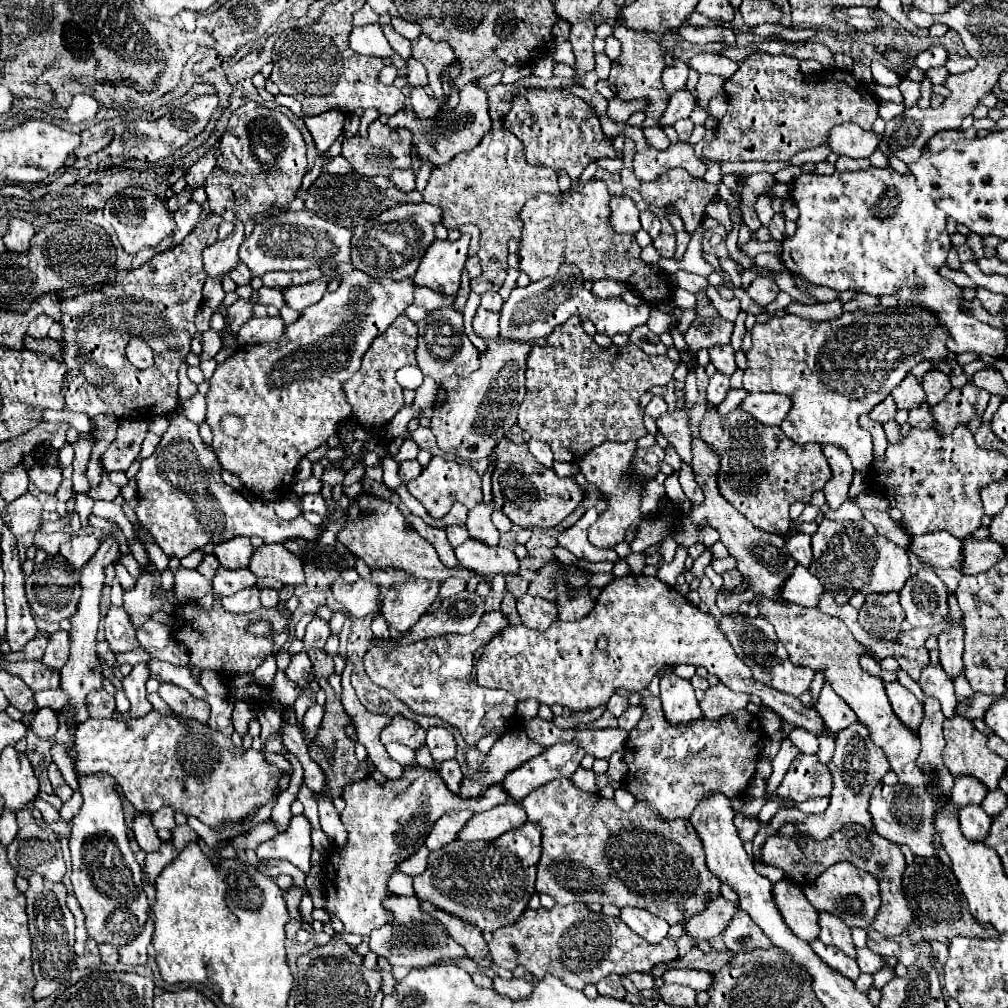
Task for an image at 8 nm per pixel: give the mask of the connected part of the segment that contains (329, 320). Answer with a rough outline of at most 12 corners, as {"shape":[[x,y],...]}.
{"shape":[[350,271],[208,379],[220,465],[276,501],[414,303]]}

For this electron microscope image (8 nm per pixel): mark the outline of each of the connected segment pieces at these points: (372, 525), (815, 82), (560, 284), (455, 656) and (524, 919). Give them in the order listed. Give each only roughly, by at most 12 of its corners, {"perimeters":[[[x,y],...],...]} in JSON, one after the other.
{"perimeters":[[[354,499],[338,533],[370,569],[422,579],[476,575],[448,569],[434,547],[406,529],[394,503]],[[752,53],[726,79],[704,157],[788,161],[878,99],[852,73],[804,77]],[[574,265],[516,287],[500,339],[534,343],[570,315],[608,337],[646,325],[650,307],[598,299]],[[506,625],[372,647],[378,687],[468,745],[518,725],[518,699],[472,679],[474,651]],[[584,903],[526,909],[488,947],[582,991],[678,957]]]}

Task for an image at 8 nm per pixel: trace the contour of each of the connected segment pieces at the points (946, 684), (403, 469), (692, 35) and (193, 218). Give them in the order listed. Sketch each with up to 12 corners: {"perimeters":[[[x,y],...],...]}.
{"perimeters":[[[928,663],[920,689],[940,701],[946,719],[956,715],[954,683],[940,663]],[[404,461],[400,463],[400,479],[412,481],[422,473],[420,463]],[[680,27],[696,45],[736,45],[736,35],[722,27]],[[194,201],[174,213],[172,245],[196,227],[202,207]]]}

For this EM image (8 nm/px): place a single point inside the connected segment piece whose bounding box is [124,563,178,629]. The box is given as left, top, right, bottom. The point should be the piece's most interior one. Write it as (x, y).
(140, 605)

